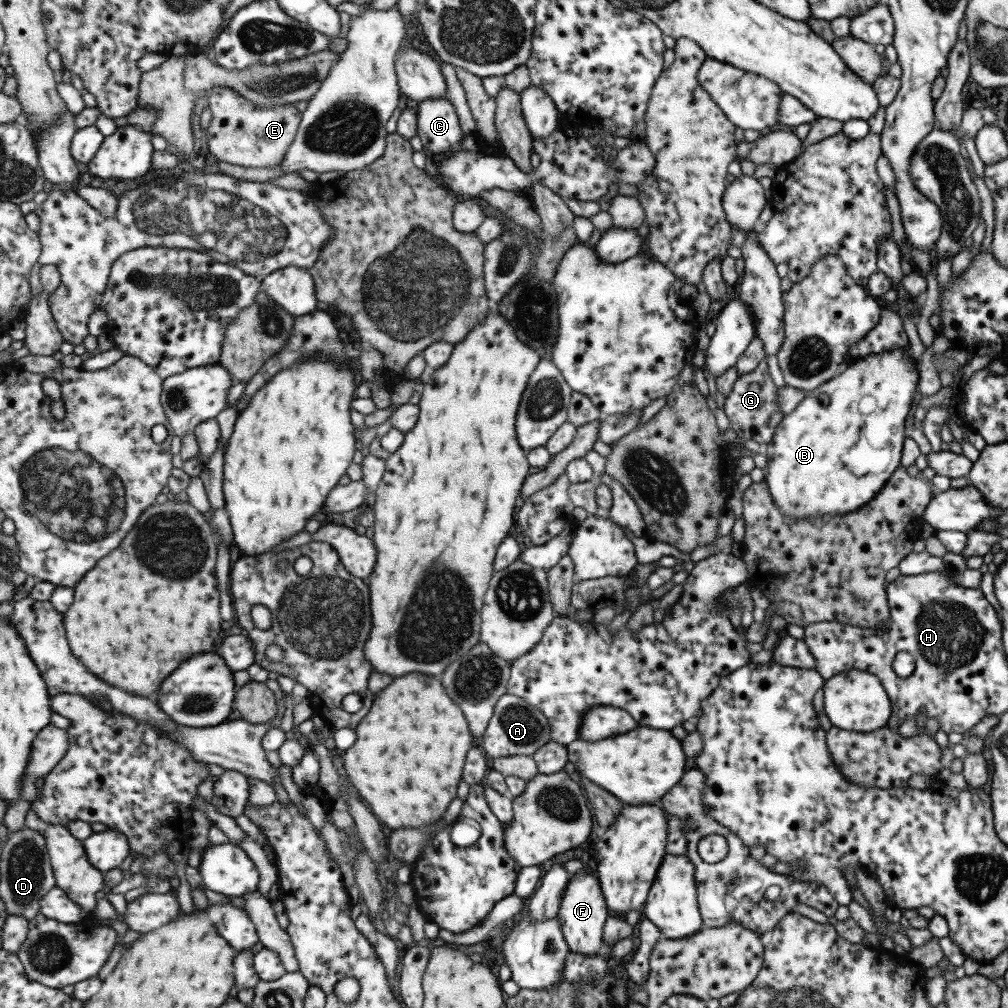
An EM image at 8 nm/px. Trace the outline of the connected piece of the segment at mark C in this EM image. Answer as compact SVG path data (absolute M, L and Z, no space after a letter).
M446 98L418 103L418 136L430 154L445 154L461 149L459 140L466 134L453 102Z

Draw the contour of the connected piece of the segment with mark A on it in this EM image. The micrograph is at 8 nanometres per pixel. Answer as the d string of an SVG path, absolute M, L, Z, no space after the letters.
M505 694L497 703L496 713L485 733L485 739L480 745L488 758L513 757L525 754L535 755L543 746L552 741L552 726L545 714L539 708L531 706L515 694Z

